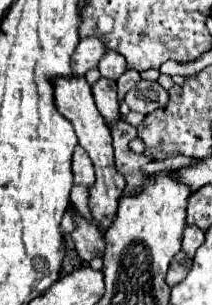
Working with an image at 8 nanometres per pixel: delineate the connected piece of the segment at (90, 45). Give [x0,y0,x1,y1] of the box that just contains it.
[71,37,105,75]

